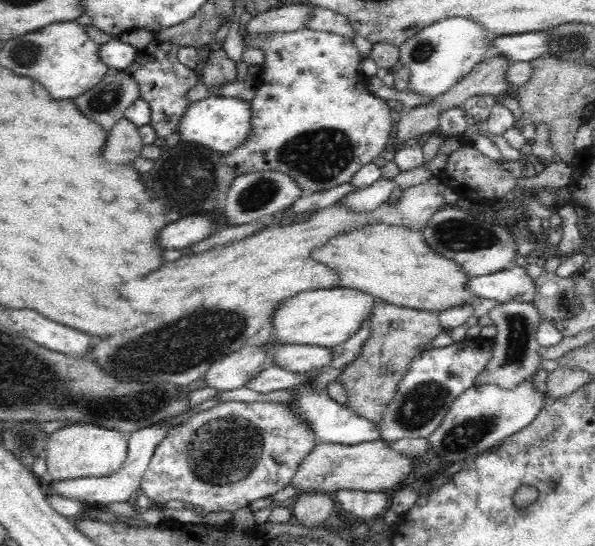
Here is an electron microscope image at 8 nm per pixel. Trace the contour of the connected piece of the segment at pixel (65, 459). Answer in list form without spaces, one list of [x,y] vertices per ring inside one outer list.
[[[72,423],[50,434],[46,444],[47,478],[54,480],[102,478],[118,472],[127,457],[126,434],[100,425]]]

